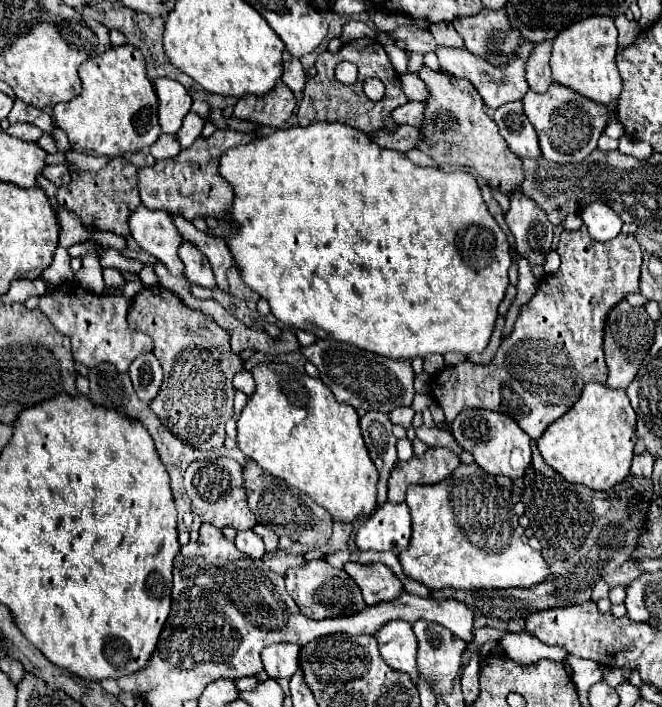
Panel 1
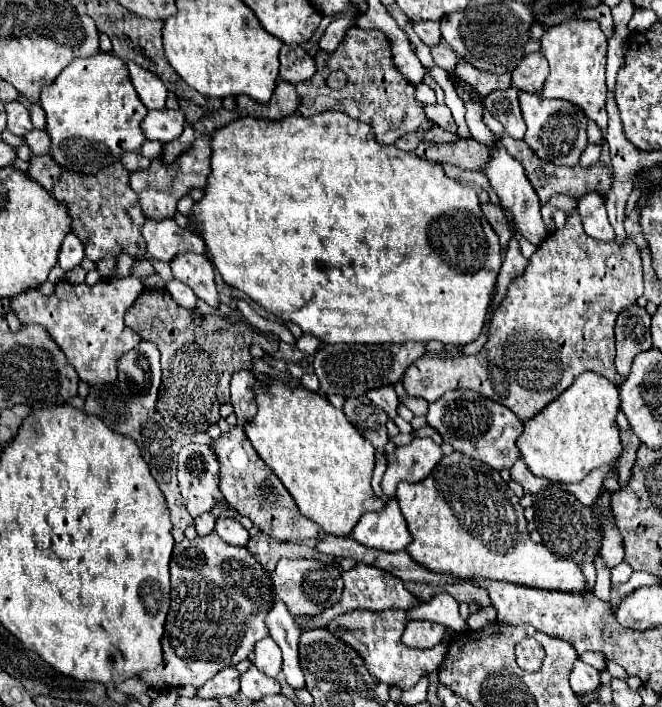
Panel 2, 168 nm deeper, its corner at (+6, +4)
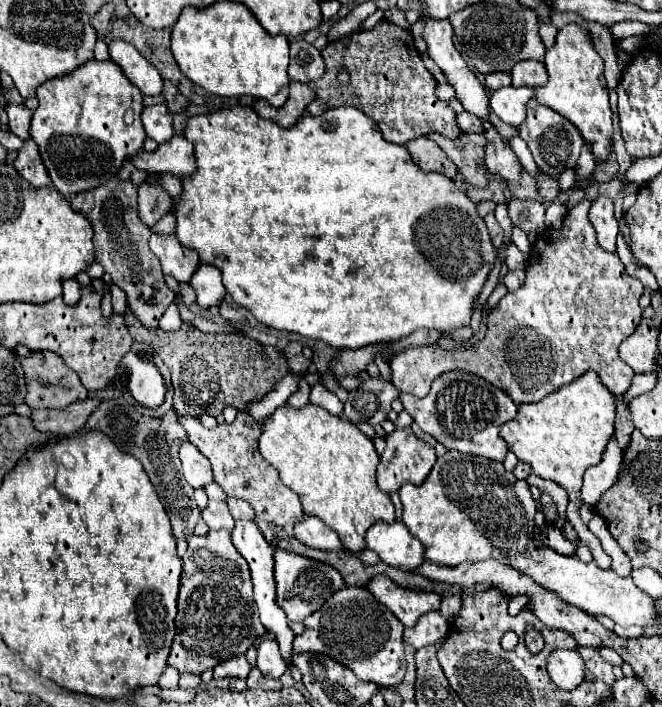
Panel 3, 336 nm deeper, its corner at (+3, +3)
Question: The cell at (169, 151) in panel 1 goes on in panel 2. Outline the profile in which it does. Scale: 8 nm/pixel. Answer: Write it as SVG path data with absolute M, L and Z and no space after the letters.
M144 141L144 145L142 145L142 155L144 157L148 157L148 159L156 159L156 157L160 157L160 153L164 151L164 143L160 143L160 141Z

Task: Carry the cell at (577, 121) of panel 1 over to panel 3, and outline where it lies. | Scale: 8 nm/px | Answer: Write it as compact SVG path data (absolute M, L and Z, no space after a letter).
M531 98L531 102L527 104L527 118L521 122L517 130L519 130L519 138L525 140L525 144L533 152L533 158L543 174L559 178L565 170L575 166L583 146L583 138L579 138L579 132L575 130L575 126L571 126L571 122L565 122L561 114L555 114L547 106L539 106L539 102Z

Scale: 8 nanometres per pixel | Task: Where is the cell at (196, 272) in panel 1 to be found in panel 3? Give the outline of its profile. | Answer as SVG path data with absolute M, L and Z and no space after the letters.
M201 264L199 270L195 272L195 278L191 280L191 286L197 294L197 304L201 308L211 308L211 306L221 306L227 290L221 282L221 270L213 268L209 264Z

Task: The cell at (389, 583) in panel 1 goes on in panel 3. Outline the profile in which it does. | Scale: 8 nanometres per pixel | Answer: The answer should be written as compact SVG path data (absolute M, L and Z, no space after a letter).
M379 576L375 578L375 582L371 582L371 586L367 586L371 590L371 594L375 594L375 598L379 598L379 602L383 602L397 618L403 626L413 626L419 616L431 612L431 610L439 610L443 596L437 592L423 592L423 590L405 590L395 586L391 580Z

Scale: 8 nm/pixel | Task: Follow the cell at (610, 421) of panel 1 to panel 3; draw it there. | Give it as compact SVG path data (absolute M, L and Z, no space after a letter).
M589 370L567 386L561 386L541 402L521 404L517 418L501 426L501 438L509 450L521 462L527 462L531 470L547 480L553 480L569 490L567 518L571 524L581 520L581 480L589 466L601 462L601 454L613 434L615 420L615 396L599 382L599 376Z

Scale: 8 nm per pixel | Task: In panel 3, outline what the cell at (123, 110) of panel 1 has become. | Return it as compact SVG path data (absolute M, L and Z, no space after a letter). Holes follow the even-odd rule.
M91 60L83 66L79 66L69 76L45 82L43 86L37 88L37 100L39 100L39 106L33 112L29 134L39 146L41 160L47 168L51 184L65 198L75 196L79 192L93 190L93 188L109 182L119 172L123 162L129 160L131 156L135 156L143 148L143 142L147 138L141 118L139 118L141 110L143 110L143 94L139 90L135 90L135 86L131 86L131 82L127 82L127 78L123 78L123 72L111 60L105 60L105 62ZM127 112L133 114L133 120L129 124L125 122Z

